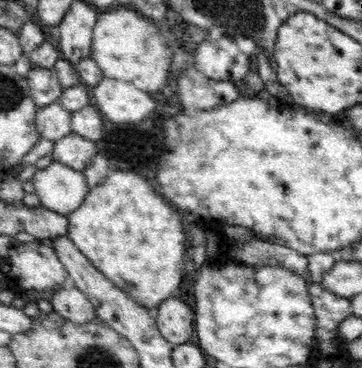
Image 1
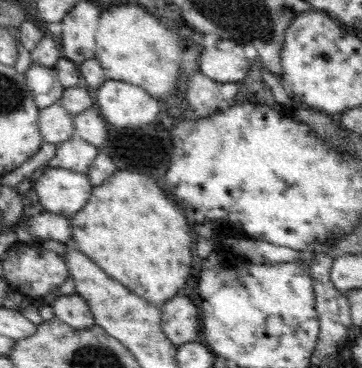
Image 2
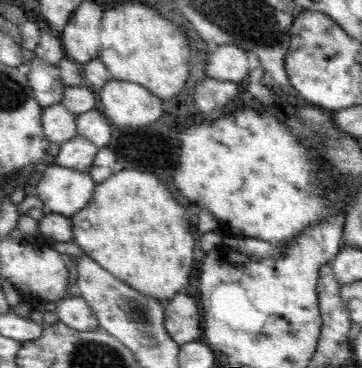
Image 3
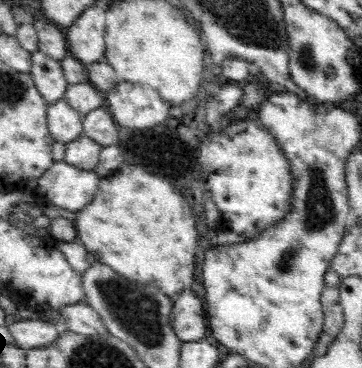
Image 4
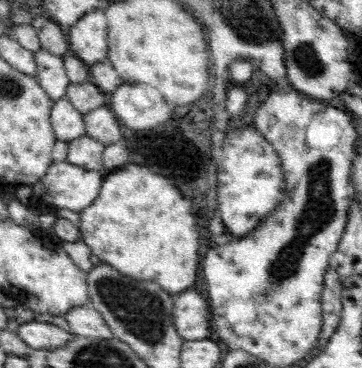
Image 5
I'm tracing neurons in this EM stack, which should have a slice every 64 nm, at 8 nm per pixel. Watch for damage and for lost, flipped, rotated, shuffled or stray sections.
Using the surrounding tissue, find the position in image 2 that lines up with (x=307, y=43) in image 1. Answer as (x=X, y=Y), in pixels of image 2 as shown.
(x=312, y=45)

